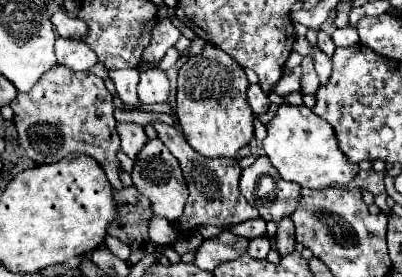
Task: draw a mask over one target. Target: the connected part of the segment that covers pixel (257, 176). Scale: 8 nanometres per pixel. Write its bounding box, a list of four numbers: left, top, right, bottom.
[239,156,301,222]

